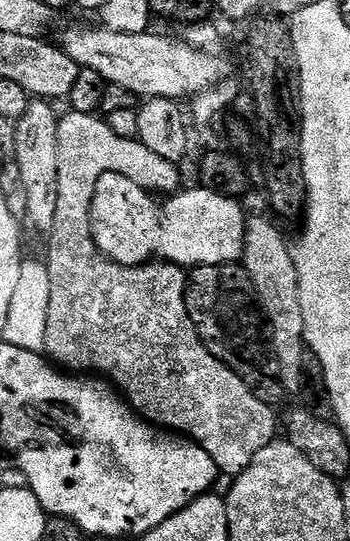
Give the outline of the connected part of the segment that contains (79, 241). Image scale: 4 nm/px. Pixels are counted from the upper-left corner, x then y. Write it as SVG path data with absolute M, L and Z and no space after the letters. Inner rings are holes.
M68 110L66 114L67 116L64 114L62 118L60 118L59 128L57 129L57 214L53 220L53 229L49 233L48 239L51 240L47 243L47 256L45 256L45 262L49 271L50 294L44 352L49 356L52 364L58 365L68 372L94 373L96 376L110 381L122 392L127 402L130 403L131 410L134 411L136 415L146 419L148 423L154 425L156 428L166 429L172 433L178 433L188 439L192 439L197 446L201 449L205 449L205 453L209 453L209 457L213 457L213 461L217 465L217 469L220 473L232 477L240 475L242 471L249 469L249 461L253 461L253 457L257 457L257 453L261 453L261 449L265 449L265 445L269 445L276 438L276 408L272 406L272 404L262 403L261 400L248 389L245 385L245 381L241 381L241 377L237 377L237 373L233 373L221 360L217 357L213 357L213 353L209 353L209 349L201 341L201 337L197 333L197 329L193 325L193 321L187 312L188 272L184 270L184 268L177 266L176 263L168 263L166 261L152 261L143 263L139 267L123 267L119 263L114 263L112 259L105 258L105 256L99 252L97 245L93 241L93 233L91 232L93 193L97 189L97 181L101 181L101 177L105 173L112 171L118 175L130 175L133 182L137 185L141 185L147 191L152 193L164 191L164 196L170 197L180 190L180 168L176 166L176 164L165 161L165 157L157 157L157 153L151 152L150 149L145 149L145 145L140 143L138 139L117 137L117 133L113 133L113 129L109 129L106 118L100 117L98 114L86 115L85 113L77 113L72 110Z

